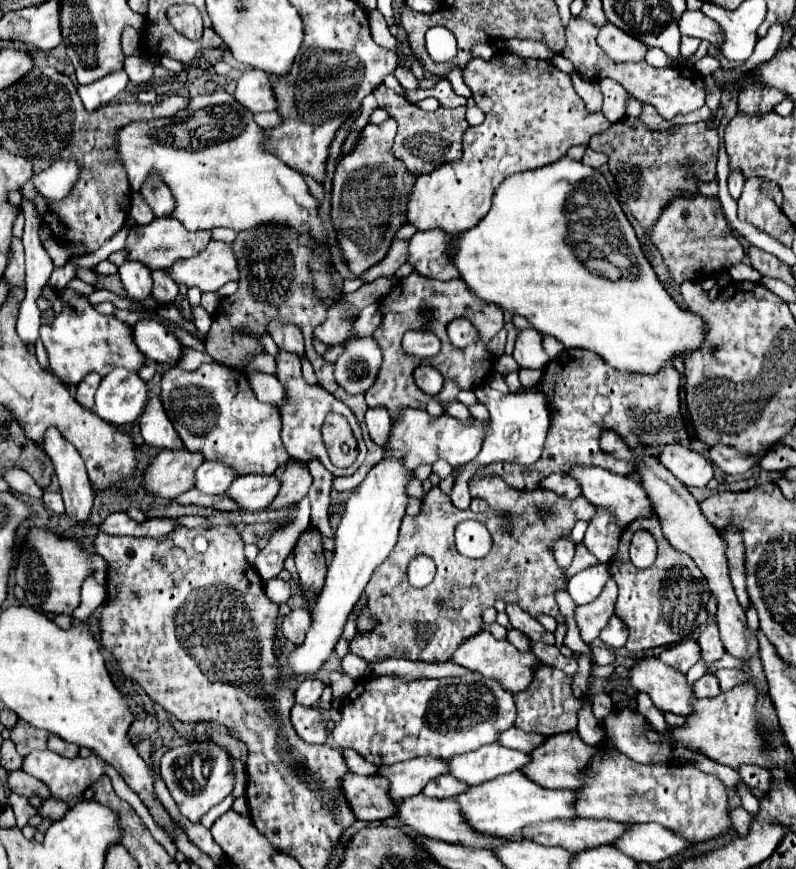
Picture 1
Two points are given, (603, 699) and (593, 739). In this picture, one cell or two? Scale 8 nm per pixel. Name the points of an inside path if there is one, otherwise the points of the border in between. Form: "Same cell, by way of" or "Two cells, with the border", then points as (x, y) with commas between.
Two cells, with the border (590, 700), (592, 703), (592, 711), (595, 715), (595, 718), (597, 718), (597, 720), (602, 721)

